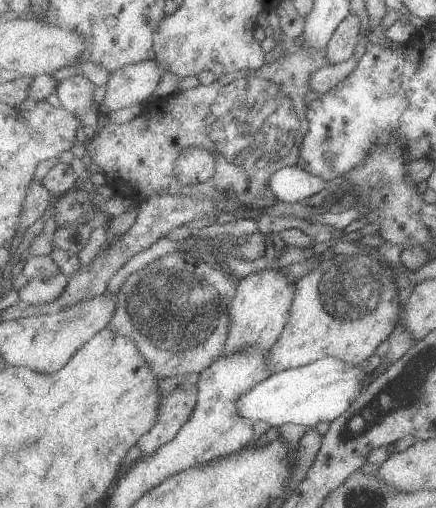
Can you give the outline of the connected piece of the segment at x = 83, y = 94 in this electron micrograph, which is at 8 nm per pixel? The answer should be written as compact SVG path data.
M83 75L66 78L57 89L58 104L64 105L71 113L96 109L95 89L97 85Z

